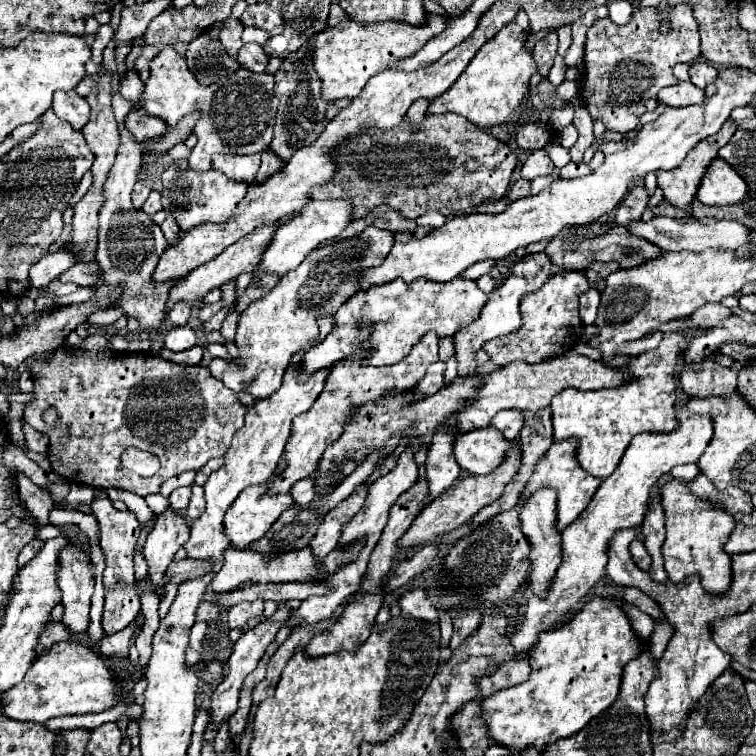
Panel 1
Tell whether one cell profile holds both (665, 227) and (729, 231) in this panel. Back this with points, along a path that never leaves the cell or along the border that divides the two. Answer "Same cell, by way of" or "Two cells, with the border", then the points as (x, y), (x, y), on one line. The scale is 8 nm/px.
Same cell, by way of (697, 233)

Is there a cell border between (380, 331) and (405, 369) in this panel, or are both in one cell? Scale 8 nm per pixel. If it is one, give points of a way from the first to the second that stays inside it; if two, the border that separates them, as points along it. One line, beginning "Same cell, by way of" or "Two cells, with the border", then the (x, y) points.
Two cells, with the border (350, 357), (366, 352), (366, 358), (361, 361), (361, 365), (396, 365), (411, 352), (416, 342), (419, 342), (425, 335), (430, 334)

